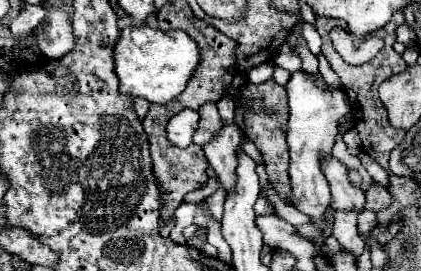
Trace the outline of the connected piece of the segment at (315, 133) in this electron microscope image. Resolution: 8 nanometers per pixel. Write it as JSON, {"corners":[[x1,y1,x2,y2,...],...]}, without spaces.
{"corners":[[292,73,286,85,290,119,288,119,288,149,290,149,290,201,292,205,308,215,316,227,326,227,326,211,330,209,330,187,320,171,320,157,330,155,334,139,338,135,338,121,342,115,350,113,350,101,344,91,322,91,316,87,314,79,304,73]]}

